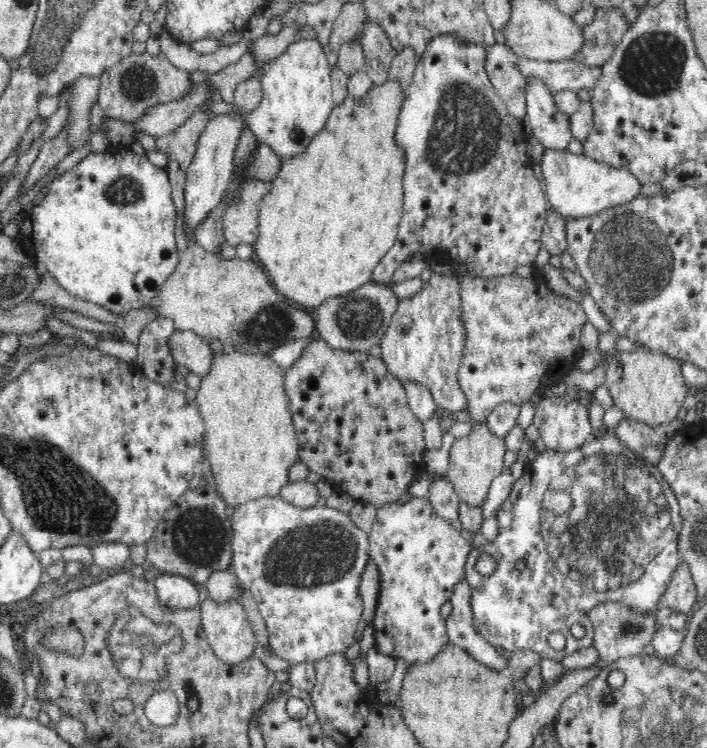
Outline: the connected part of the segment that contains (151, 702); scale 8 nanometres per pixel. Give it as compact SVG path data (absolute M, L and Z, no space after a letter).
M164 687L149 695L145 703L145 717L155 726L167 727L174 725L180 716L180 701L173 687Z

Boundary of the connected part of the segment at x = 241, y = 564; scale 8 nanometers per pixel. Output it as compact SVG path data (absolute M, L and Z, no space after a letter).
M262 497L230 509L232 519L232 562L230 569L252 594L266 623L271 651L291 666L318 661L342 653L355 642L356 628L362 618L360 576L369 553L368 534L360 530L346 513L324 506L303 509L282 497Z

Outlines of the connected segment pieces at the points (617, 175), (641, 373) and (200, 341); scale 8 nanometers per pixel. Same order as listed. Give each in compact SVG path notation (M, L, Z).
M544 147L540 162L544 174L544 190L550 209L568 222L570 218L584 218L608 209L608 206L627 205L640 197L640 180L624 167L612 167L586 155L572 154L571 151Z
M646 348L616 353L605 370L604 386L612 396L613 406L618 406L625 418L645 422L648 426L662 426L662 424L681 417L683 414L682 402L686 400L686 394L689 393L678 360L670 355Z
M174 330L165 344L168 344L168 350L176 364L186 366L189 372L197 375L208 374L213 350L199 334L188 330Z

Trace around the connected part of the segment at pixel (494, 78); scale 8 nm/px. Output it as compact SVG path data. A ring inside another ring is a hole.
M507 45L486 48L486 74L508 112L517 119L526 116L526 82L518 68L519 56Z

